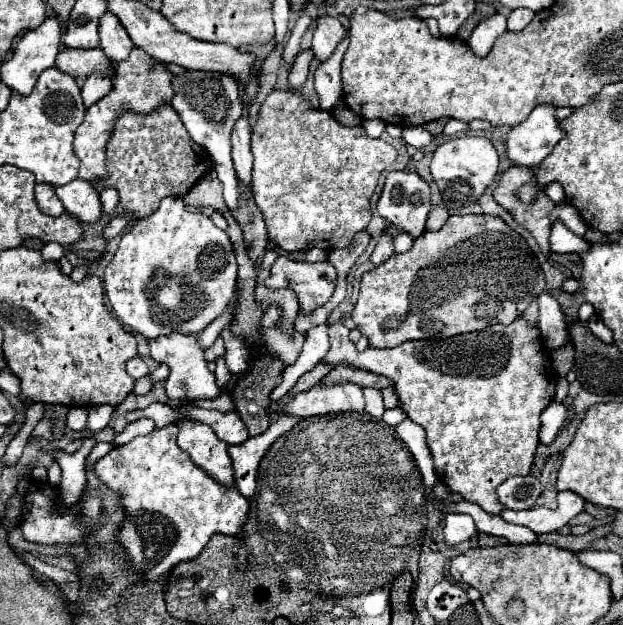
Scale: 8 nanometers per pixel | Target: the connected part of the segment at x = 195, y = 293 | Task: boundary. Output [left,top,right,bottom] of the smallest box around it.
[103,198,235,338]

